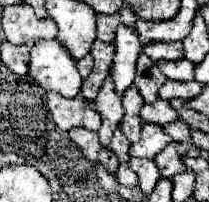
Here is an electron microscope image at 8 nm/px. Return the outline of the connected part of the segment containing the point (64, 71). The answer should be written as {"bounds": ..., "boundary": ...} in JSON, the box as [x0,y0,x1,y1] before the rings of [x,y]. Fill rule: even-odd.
{"bounds":[29,39,83,99],"boundary":[[[55,39],[37,41],[31,47],[29,77],[45,91],[57,91],[67,99],[77,97],[83,79],[75,65],[77,63],[67,57],[67,49],[63,49]]]}

